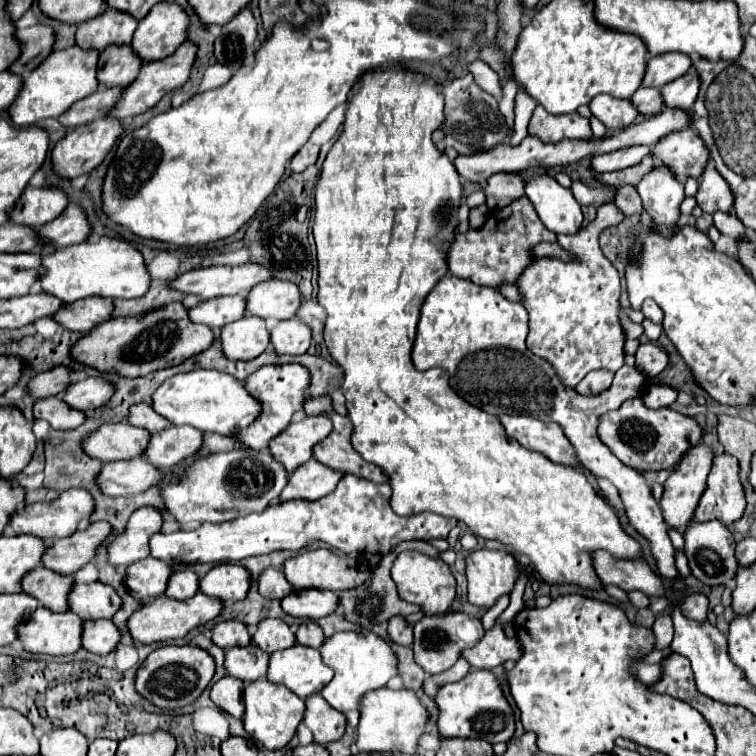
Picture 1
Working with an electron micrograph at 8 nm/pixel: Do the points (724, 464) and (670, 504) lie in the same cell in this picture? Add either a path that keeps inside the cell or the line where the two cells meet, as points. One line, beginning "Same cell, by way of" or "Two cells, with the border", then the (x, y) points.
Two cells, with the border (692, 520), (695, 509), (697, 508), (697, 505), (699, 504), (699, 501), (701, 500), (703, 493), (705, 492), (708, 474), (710, 473), (714, 457)

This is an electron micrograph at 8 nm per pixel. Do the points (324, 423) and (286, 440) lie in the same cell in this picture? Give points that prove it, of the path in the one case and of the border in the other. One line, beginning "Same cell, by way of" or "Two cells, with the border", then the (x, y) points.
Same cell, by way of (310, 435)

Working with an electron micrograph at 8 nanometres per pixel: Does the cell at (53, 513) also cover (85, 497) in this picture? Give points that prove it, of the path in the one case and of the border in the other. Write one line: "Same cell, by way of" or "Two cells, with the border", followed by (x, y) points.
Same cell, by way of (67, 508)

